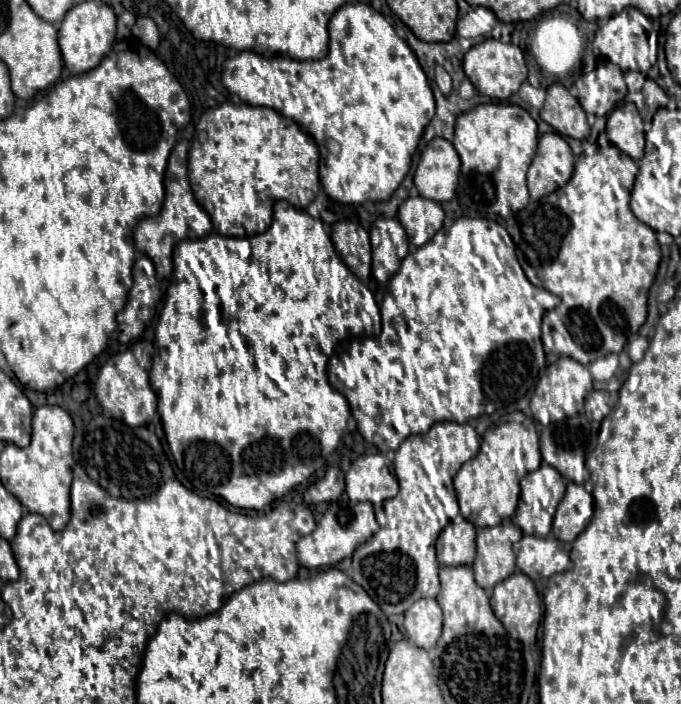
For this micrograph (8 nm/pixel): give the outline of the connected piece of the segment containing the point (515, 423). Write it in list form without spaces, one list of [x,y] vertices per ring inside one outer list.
[[[521,411],[505,415],[487,429],[481,441],[481,453],[467,461],[455,475],[455,491],[461,515],[475,527],[493,527],[513,517],[519,501],[519,481],[525,473],[537,470],[542,457],[535,423]]]

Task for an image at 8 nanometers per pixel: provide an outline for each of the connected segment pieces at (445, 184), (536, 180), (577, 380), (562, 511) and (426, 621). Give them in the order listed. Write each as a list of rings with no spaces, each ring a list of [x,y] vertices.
[[[435,137],[421,153],[421,159],[413,177],[415,187],[425,199],[431,199],[437,203],[449,201],[457,189],[459,165],[461,161],[451,141],[443,137]]]
[[[557,133],[539,137],[537,153],[527,171],[527,187],[533,201],[563,187],[573,175],[573,153],[567,141]]]
[[[559,357],[545,369],[545,375],[547,377],[540,377],[530,401],[533,419],[540,424],[550,424],[577,415],[583,409],[587,393],[593,389],[593,379],[589,369],[571,357]]]
[[[567,483],[567,493],[553,517],[553,535],[559,541],[571,543],[593,517],[593,495],[577,483]]]
[[[419,599],[405,611],[405,633],[411,643],[429,651],[439,635],[443,625],[443,613],[435,599]]]

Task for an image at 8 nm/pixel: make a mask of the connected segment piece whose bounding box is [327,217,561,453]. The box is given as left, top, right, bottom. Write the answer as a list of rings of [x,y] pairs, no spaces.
[[[459,217],[451,227],[439,229],[431,241],[403,259],[399,271],[389,279],[389,291],[379,307],[382,329],[381,335],[375,337],[377,341],[371,337],[347,339],[335,347],[327,363],[329,383],[349,401],[357,429],[367,443],[383,453],[396,451],[409,435],[427,433],[435,421],[465,423],[471,417],[493,413],[521,399],[537,383],[541,369],[545,369],[541,345],[544,311],[555,309],[561,301],[529,282],[515,252],[512,238],[495,221]]]

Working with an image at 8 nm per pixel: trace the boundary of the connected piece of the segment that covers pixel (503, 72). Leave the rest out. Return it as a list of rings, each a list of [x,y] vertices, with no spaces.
[[[485,39],[483,43],[471,47],[465,53],[463,69],[479,94],[496,101],[507,101],[527,79],[523,51],[511,43],[501,43],[497,39]]]

